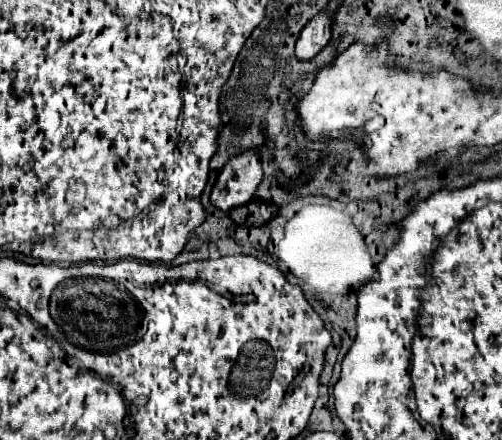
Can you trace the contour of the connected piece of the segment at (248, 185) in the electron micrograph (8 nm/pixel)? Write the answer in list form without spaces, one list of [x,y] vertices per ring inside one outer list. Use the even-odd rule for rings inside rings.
[[[239,153],[225,163],[225,169],[221,169],[211,191],[211,201],[223,211],[245,205],[253,199],[261,179],[261,155]]]

